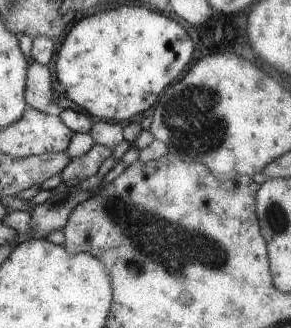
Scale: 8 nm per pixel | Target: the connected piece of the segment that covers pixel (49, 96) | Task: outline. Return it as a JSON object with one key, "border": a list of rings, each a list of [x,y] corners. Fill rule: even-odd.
{"border":[[[32,60],[26,74],[26,102],[31,108],[44,111],[51,102],[56,101],[56,93],[51,82],[48,66]]]}

